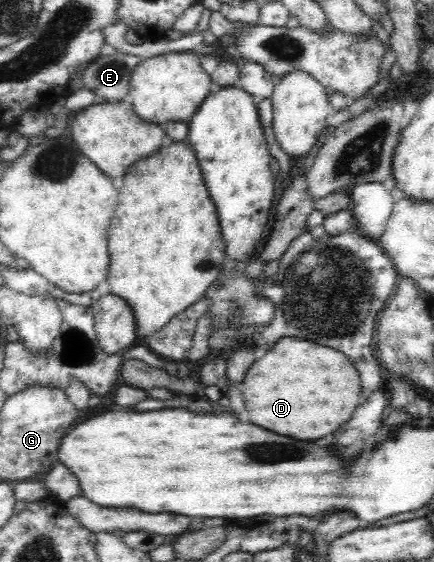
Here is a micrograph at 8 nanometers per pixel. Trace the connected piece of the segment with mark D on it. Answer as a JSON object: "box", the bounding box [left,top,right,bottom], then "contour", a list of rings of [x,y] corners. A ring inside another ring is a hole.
{"box":[238,337,363,442],"contour":[[[295,337],[282,338],[276,342],[264,358],[252,364],[238,388],[246,400],[246,410],[252,418],[252,424],[270,430],[274,434],[284,434],[288,438],[304,442],[320,440],[330,432],[334,432],[336,426],[352,418],[354,408],[360,404],[360,400],[363,400],[360,398],[362,392],[358,371],[344,354]]]}

